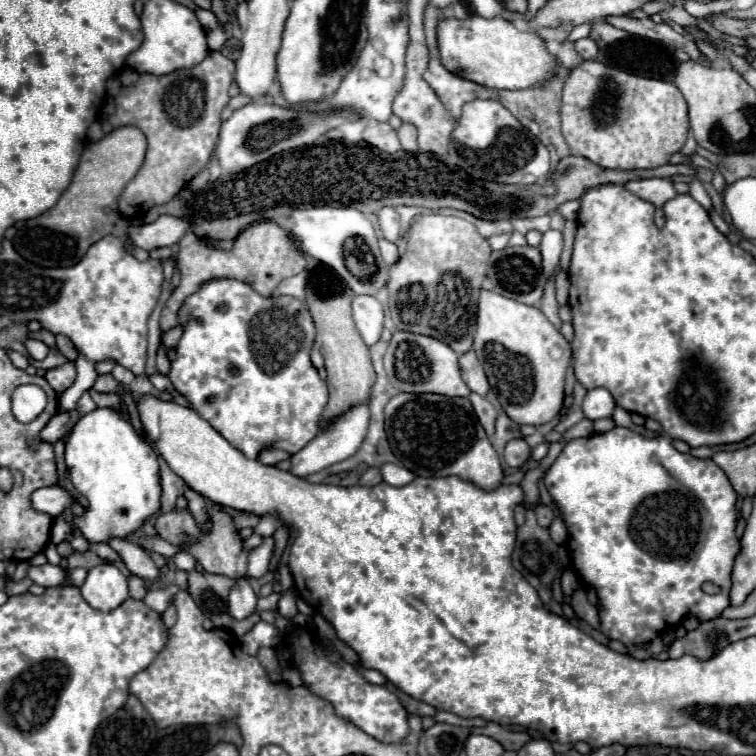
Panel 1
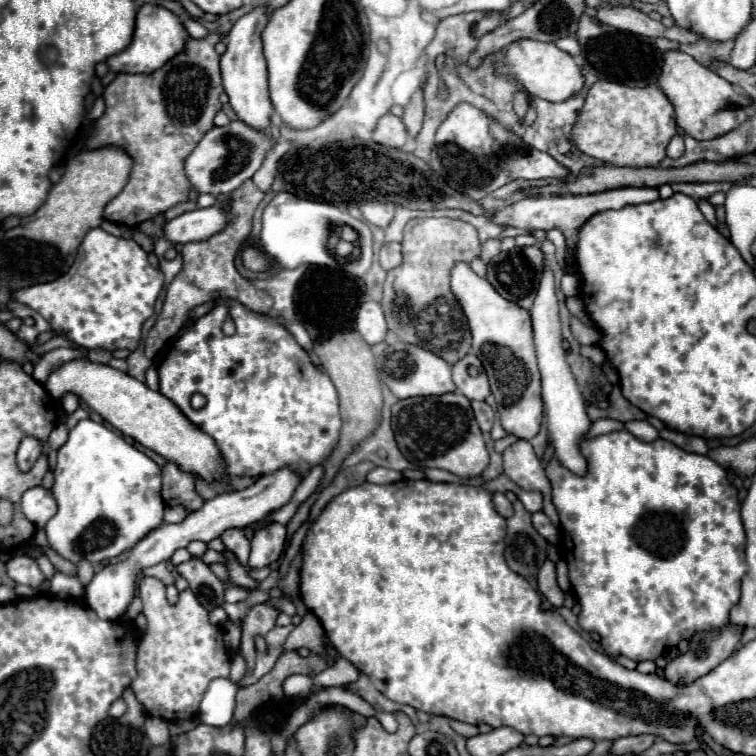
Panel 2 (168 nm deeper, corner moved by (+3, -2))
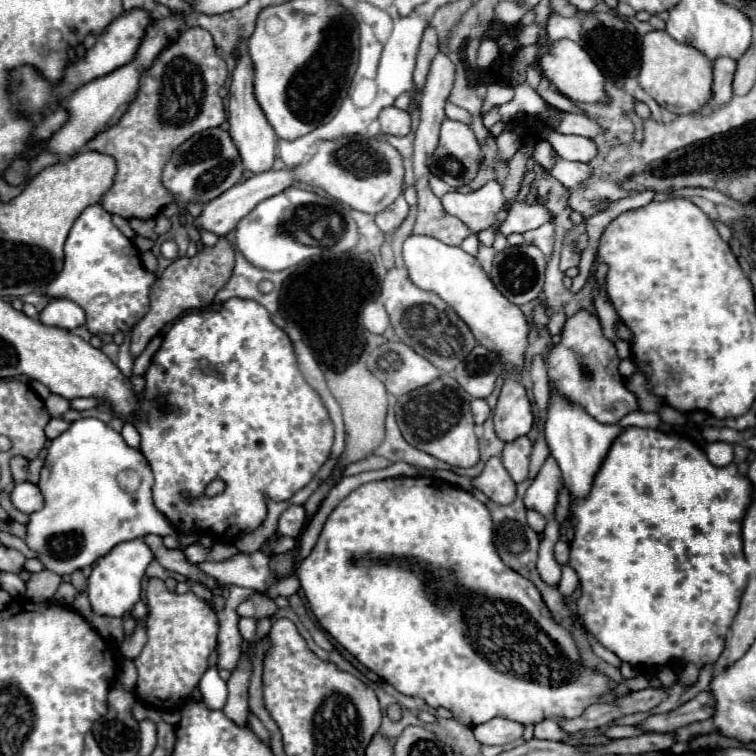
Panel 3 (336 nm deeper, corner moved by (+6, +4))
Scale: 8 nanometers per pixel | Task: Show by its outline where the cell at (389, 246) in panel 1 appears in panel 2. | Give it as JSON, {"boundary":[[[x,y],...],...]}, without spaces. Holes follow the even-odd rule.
{"boundary":[[[398,242],[384,244],[384,246],[380,248],[378,260],[380,260],[380,264],[382,264],[384,270],[392,270],[392,268],[400,266],[400,264],[402,264],[402,250],[400,250],[400,244],[398,244]]]}

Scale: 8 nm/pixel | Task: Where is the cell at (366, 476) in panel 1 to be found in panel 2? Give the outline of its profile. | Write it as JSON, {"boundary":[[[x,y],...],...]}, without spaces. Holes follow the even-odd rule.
{"boundary":[[[376,468],[368,474],[368,482],[372,484],[390,484],[398,480],[402,480],[402,474],[396,470],[388,470],[388,468]]]}

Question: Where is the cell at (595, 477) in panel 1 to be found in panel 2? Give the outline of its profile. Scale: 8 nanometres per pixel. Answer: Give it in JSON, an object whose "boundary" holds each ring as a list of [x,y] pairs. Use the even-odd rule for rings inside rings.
{"boundary":[[[628,430],[610,432],[604,436],[596,436],[592,440],[582,442],[582,454],[588,460],[588,474],[576,476],[568,472],[564,466],[560,466],[554,458],[546,464],[546,474],[552,482],[552,500],[556,504],[556,510],[560,514],[562,524],[562,540],[560,540],[560,554],[566,560],[570,568],[570,584],[576,594],[576,600],[580,604],[578,624],[586,632],[600,634],[600,644],[606,650],[608,656],[616,658],[618,654],[632,658],[634,662],[642,660],[656,660],[662,656],[664,648],[678,646],[680,640],[692,640],[696,632],[706,630],[722,630],[728,624],[728,612],[730,608],[740,600],[740,582],[746,574],[744,564],[744,526],[740,524],[740,502],[738,502],[738,490],[728,480],[726,470],[710,460],[708,456],[690,454],[676,444],[668,440],[654,440],[654,442],[642,442]]]}

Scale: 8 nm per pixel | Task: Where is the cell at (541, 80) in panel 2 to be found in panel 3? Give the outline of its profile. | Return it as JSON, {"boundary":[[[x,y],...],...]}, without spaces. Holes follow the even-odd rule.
{"boundary":[[[573,40],[551,42],[549,52],[539,58],[539,68],[541,68],[543,76],[551,82],[551,86],[555,86],[555,90],[561,92],[563,96],[567,96],[569,100],[575,100],[575,102],[607,102],[605,92],[603,92],[605,78],[603,78],[601,70],[597,68],[597,64],[591,60],[591,56],[577,42],[573,42]]]}

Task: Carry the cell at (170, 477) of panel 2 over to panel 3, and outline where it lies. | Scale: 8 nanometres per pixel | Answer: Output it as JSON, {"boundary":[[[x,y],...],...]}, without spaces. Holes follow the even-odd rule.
{"boundary":[[[231,298],[231,300],[223,302],[223,308],[219,312],[201,312],[201,314],[179,318],[169,328],[169,332],[163,336],[163,344],[157,350],[157,354],[153,356],[153,362],[151,362],[147,374],[145,374],[145,380],[147,380],[147,386],[145,386],[145,392],[141,396],[141,404],[143,404],[143,410],[147,412],[149,422],[135,422],[135,428],[141,434],[141,452],[147,458],[147,462],[153,470],[153,476],[155,476],[155,484],[153,484],[155,506],[159,508],[161,514],[165,514],[173,522],[173,526],[179,532],[187,532],[187,530],[193,530],[197,534],[207,532],[215,540],[235,542],[235,538],[241,532],[255,530],[265,520],[267,500],[273,500],[273,502],[289,500],[297,490],[301,490],[305,484],[311,482],[311,478],[319,472],[319,468],[329,458],[329,450],[331,450],[331,444],[333,444],[333,422],[329,418],[329,412],[323,406],[317,390],[313,390],[307,384],[307,380],[303,378],[303,374],[299,372],[293,342],[289,340],[285,330],[281,330],[279,326],[275,326],[271,322],[269,312],[261,304],[257,304],[255,300]],[[215,478],[221,478],[225,482],[225,490],[221,494],[213,496],[213,498],[203,498],[203,490]],[[183,496],[193,496],[195,500],[191,504],[187,504],[183,500]]]}

